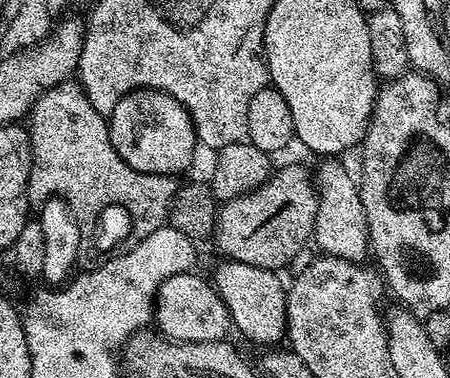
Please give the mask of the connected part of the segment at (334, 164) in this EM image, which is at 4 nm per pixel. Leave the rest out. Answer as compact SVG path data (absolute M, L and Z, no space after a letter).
M327 157L322 160L319 168L313 171L313 182L318 190L319 204L317 205L316 223L313 243L323 255L335 255L339 259L366 260L369 255L369 236L367 233L367 218L363 212L363 202L359 196L356 176L351 176L345 168L339 164L335 157Z

